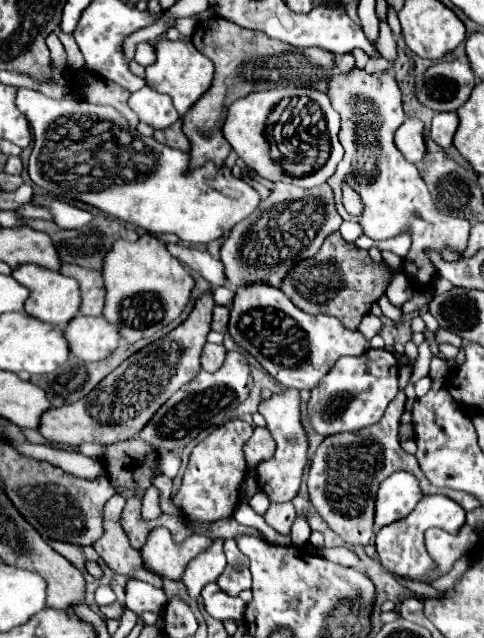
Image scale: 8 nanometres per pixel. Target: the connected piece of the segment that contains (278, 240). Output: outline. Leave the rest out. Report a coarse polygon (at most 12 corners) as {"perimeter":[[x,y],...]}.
{"perimeter":[[274,182],[220,246],[226,280],[280,288],[342,218],[328,184]]}

